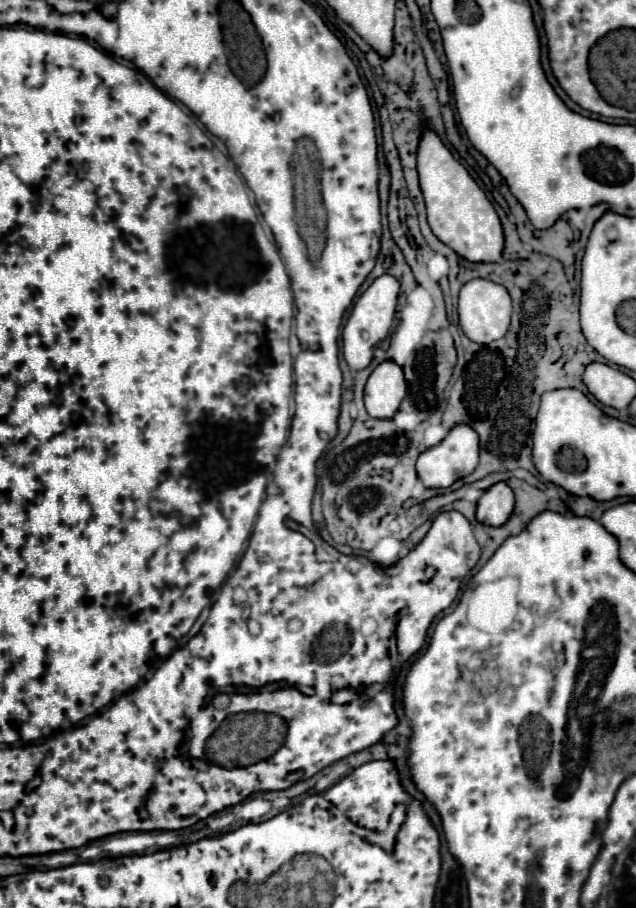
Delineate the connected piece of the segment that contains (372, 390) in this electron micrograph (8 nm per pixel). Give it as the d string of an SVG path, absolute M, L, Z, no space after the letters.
M395 361L379 363L365 387L367 413L377 419L391 419L397 413L405 393L407 383L403 369Z

